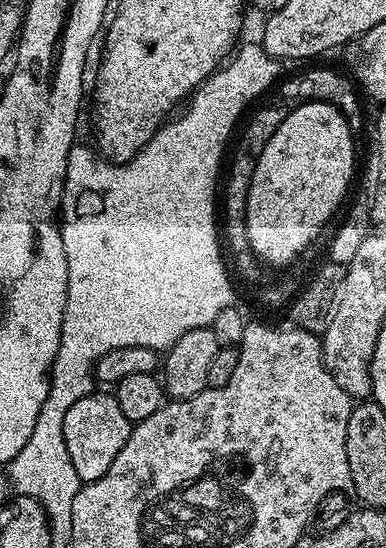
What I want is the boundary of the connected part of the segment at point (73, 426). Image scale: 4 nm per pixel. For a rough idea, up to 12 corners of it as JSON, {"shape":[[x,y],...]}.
{"shape":[[89,392],[64,414],[84,482],[108,474],[132,427],[117,395]]}

